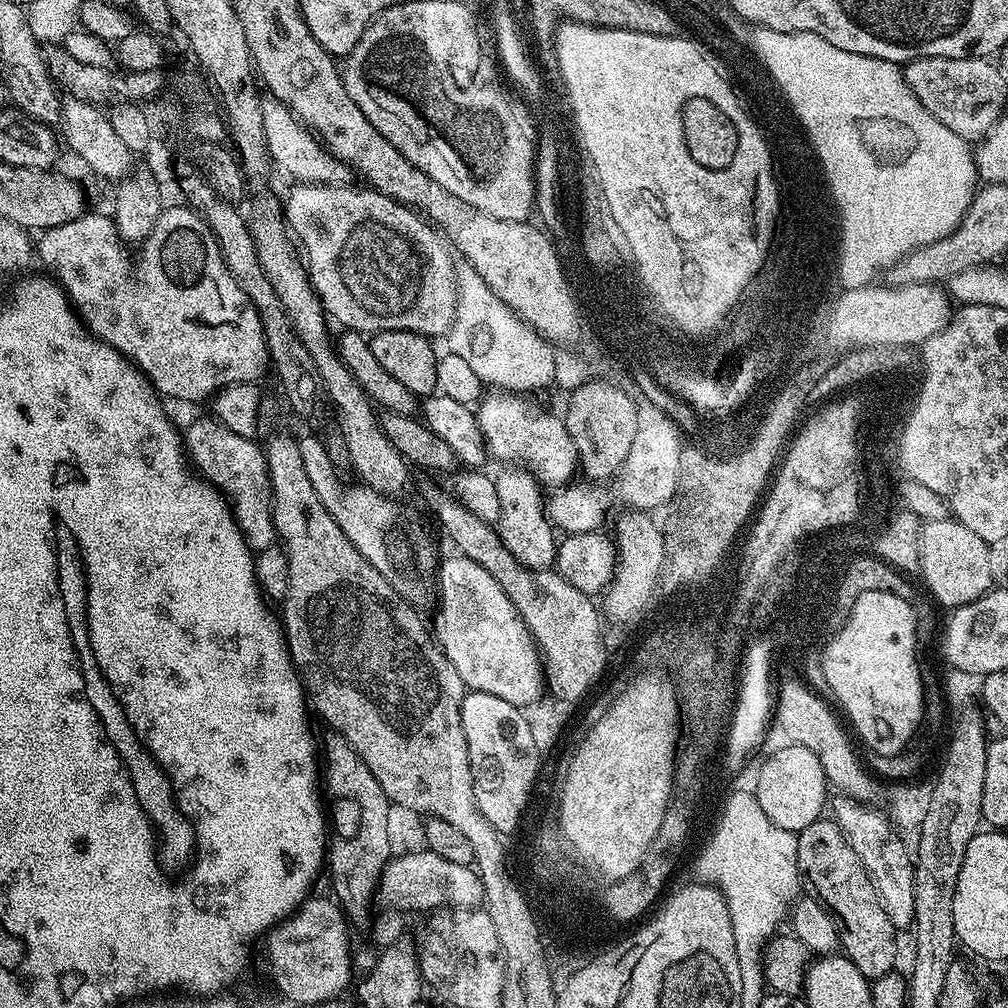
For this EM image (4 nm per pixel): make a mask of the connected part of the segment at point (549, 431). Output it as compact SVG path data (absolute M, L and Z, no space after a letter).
M503 390L485 395L478 404L478 427L486 441L486 452L496 460L505 460L508 466L523 466L529 469L541 485L564 486L572 475L577 475L576 447L559 415L551 416L536 412L527 404L525 397Z

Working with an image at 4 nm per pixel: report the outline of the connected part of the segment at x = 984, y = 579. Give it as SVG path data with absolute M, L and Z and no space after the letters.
M929 519L921 527L920 536L924 542L924 568L928 575L923 587L934 594L937 605L955 610L984 596L993 587L988 582L988 558L994 554L993 549L985 540L978 538L974 530L962 526L960 520Z

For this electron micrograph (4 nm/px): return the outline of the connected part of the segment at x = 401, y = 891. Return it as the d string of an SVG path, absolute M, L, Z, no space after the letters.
M425 848L389 859L377 885L376 900L381 907L403 912L433 912L443 907L476 908L483 905L484 887L479 873L469 865L451 862L432 849Z

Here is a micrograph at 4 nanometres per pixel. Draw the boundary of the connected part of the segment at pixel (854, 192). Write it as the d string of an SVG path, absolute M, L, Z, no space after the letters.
M769 30L760 32L757 37L760 45L760 53L764 53L764 60L768 61L769 68L776 73L776 78L787 89L789 96L792 96L792 103L799 109L803 116L804 123L811 128L812 137L815 137L816 147L820 149L820 156L824 159L824 164L829 169L832 188L835 189L836 200L840 201L843 208L844 225L844 280L848 284L860 284L860 280L866 280L871 285L877 279L880 272L892 267L893 264L903 260L910 252L917 252L927 244L938 242L942 238L951 236L952 231L964 221L964 215L968 213L968 207L972 205L972 197L978 188L978 177L976 174L976 157L969 141L964 140L950 126L942 126L922 102L910 90L910 86L904 77L903 67L889 60L883 60L877 56L867 56L866 54L850 54L850 50L838 50L838 46L830 46L826 38L822 38L813 32L779 32Z

